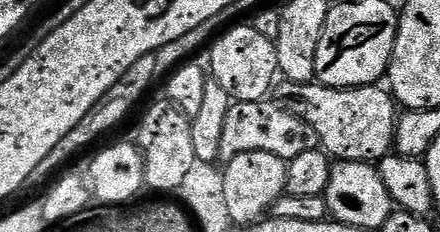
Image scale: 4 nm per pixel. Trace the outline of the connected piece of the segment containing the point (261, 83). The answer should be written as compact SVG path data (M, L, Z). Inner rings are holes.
M249 23L230 28L210 48L209 75L227 92L231 101L256 102L271 95L279 79L276 46ZM275 79L275 80L274 80Z

